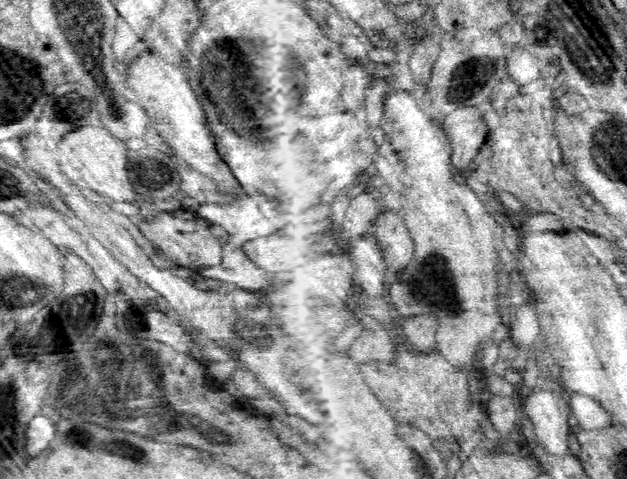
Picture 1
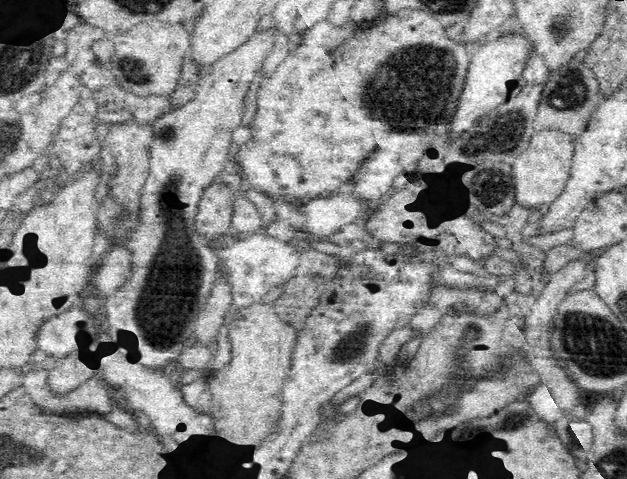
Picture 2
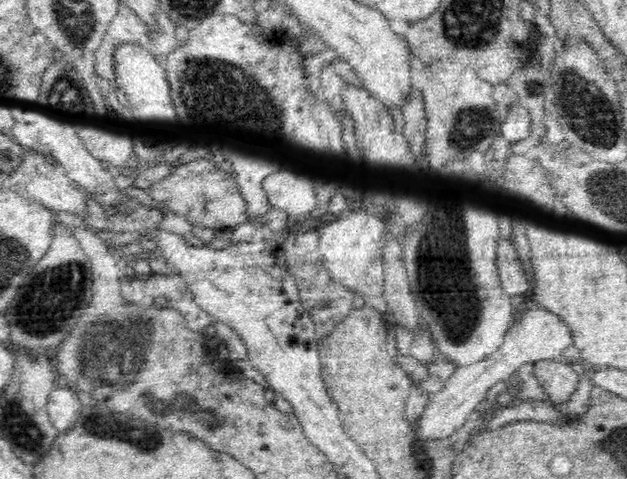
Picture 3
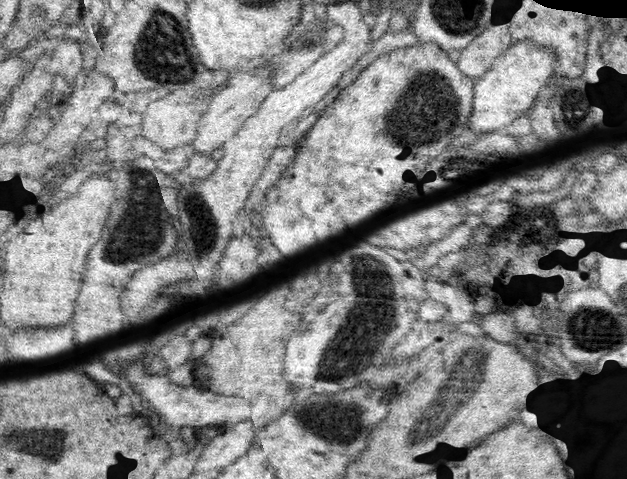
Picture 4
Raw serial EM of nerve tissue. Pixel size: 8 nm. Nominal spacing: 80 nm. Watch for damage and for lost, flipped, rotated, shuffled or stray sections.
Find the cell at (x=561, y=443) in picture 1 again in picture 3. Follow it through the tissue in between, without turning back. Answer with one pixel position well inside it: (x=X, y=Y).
(x=559, y=378)

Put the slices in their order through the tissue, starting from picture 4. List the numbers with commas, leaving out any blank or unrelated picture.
4, 2, 3, 1

